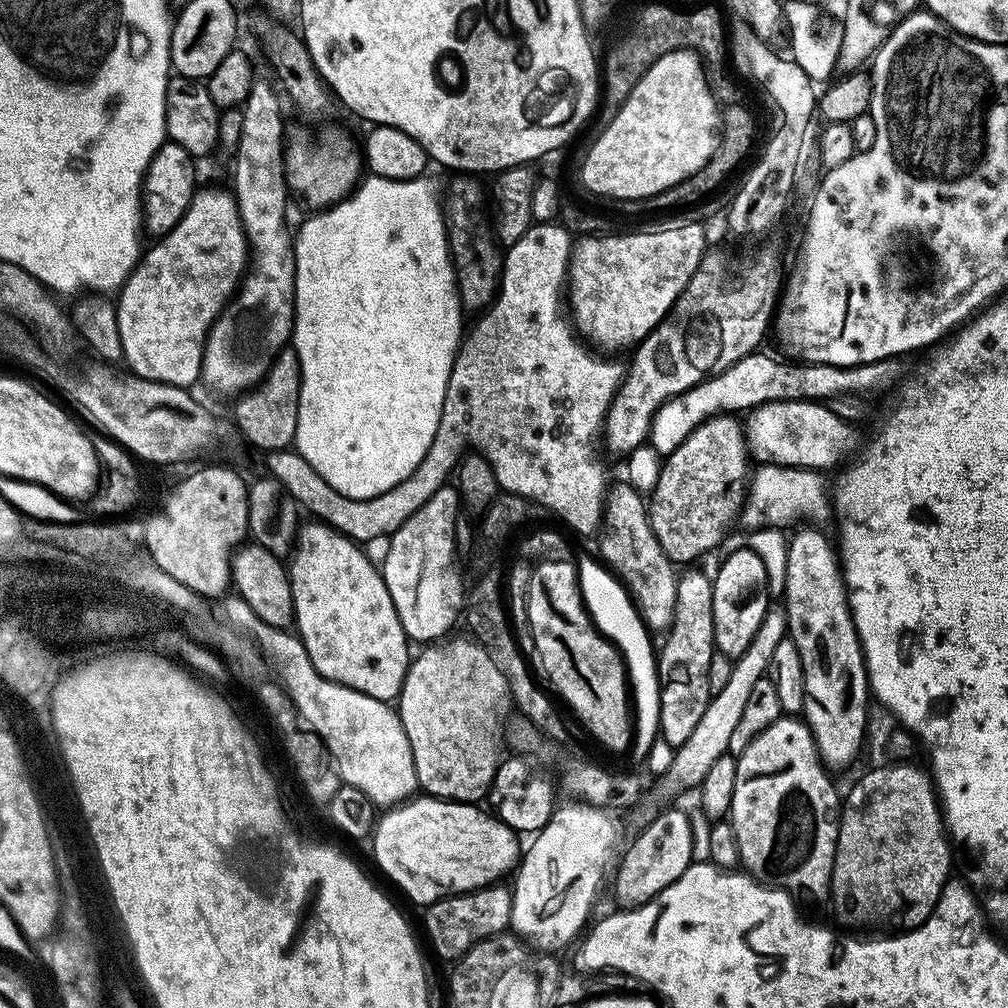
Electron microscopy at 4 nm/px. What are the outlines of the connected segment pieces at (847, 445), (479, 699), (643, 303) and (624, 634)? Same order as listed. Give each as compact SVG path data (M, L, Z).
M770 401L751 409L743 417L742 423L749 457L761 465L780 464L782 467L827 470L826 468L834 467L839 460L847 461L857 451L857 429L832 412L831 407L824 402Z
M456 635L421 647L424 649L417 656L415 653L400 687L398 711L406 738L410 738L419 787L427 795L437 796L439 800L479 805L487 797L494 782L496 765L502 759L496 743L500 740L500 719L507 714L508 708L510 712L510 697L502 670L498 670L494 658L490 658L483 644L471 635Z
M684 224L681 228L664 228L661 232L632 232L628 237L600 235L604 234L581 235L572 245L566 304L581 337L597 340L601 349L624 348L643 340L659 324L665 323L667 312L669 315L675 309L676 299L684 292L694 270L698 270L706 251L704 232L696 224Z
M584 556L580 560L577 559L577 576L579 578L580 593L583 596L585 608L588 611L589 616L592 619L596 628L609 641L616 645L617 651L621 655L621 659L625 664L625 675L629 682L630 702L632 705L633 713L633 739L630 745L630 756L638 762L645 761L650 748L657 739L659 739L660 730L660 716L661 716L661 684L658 656L656 653L655 645L650 639L652 639L651 633L644 624L644 620L640 616L640 612L637 610L635 601L628 593L628 589L623 583L615 576L615 573L611 569L608 569L599 559L590 556Z

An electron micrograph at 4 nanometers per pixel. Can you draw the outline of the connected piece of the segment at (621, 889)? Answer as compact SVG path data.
M668 808L665 812L656 812L650 823L643 825L642 830L630 843L623 849L620 863L614 872L614 880L616 876L616 900L617 905L624 908L636 908L640 904L650 902L650 898L654 898L662 890L666 890L666 886L670 886L670 882L678 882L678 878L682 878L682 874L686 874L686 870L694 862L692 851L696 848L696 836L692 833L692 824L688 821L688 816L684 812L679 812L676 808Z

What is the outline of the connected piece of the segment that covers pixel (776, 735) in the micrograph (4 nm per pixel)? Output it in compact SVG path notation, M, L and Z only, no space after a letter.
M792 714L781 715L779 720L773 720L742 754L736 757L736 777L734 778L734 794L732 795L732 806L730 809L730 822L734 826L734 838L738 842L740 851L740 864L743 871L753 876L755 880L762 884L774 888L783 888L785 892L799 894L799 892L813 892L816 896L827 897L832 886L832 867L834 866L834 854L836 853L836 843L838 842L838 830L840 829L840 814L842 811L841 793L836 793L836 788L832 785L829 769L826 767L820 755L816 753L816 743L812 737L812 732L803 719Z

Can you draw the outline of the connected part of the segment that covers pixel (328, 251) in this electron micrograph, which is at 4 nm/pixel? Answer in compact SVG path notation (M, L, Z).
M371 174L365 175L357 183L352 195L347 196L345 200L339 200L338 203L333 204L330 208L313 211L309 215L312 217L300 229L295 229L294 232L294 243L292 246L292 253L294 254L294 294L292 295L292 335L290 337L290 346L298 354L298 362L300 363L300 393L298 394L298 418L296 419L294 450L302 458L306 458L309 466L323 480L330 482L330 486L334 486L334 490L338 490L338 494L342 494L346 498L369 500L378 494L386 494L386 490L398 486L406 478L410 478L410 474L414 474L414 470L422 462L426 450L430 450L430 446L434 442L434 434L438 430L438 422L442 418L442 406L446 398L446 386L450 382L450 370L454 366L454 358L460 348L462 333L466 328L466 320L464 324L466 312L462 307L460 298L460 285L458 283L458 273L454 267L454 256L448 253L448 248L450 249L450 229L446 223L442 207L442 188L439 188L434 181L428 179L427 175L418 176L415 180L391 180L390 178L382 178Z

